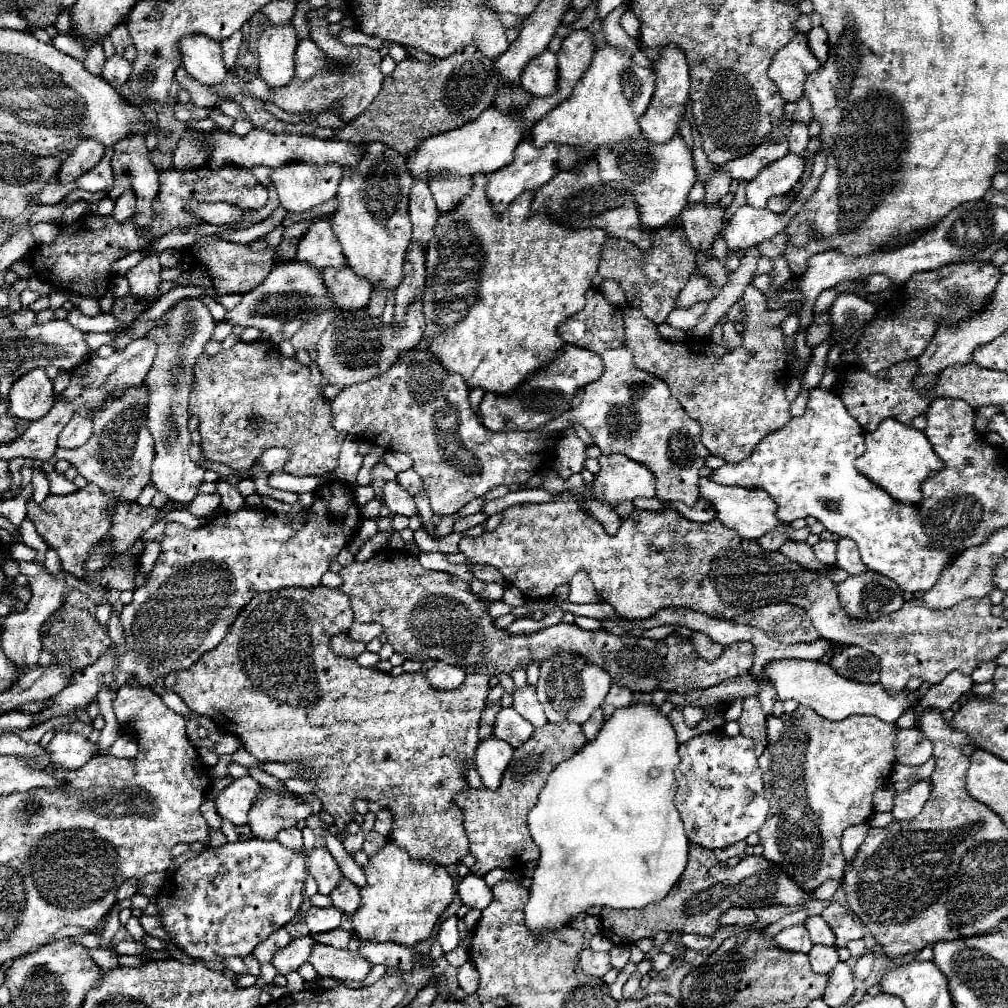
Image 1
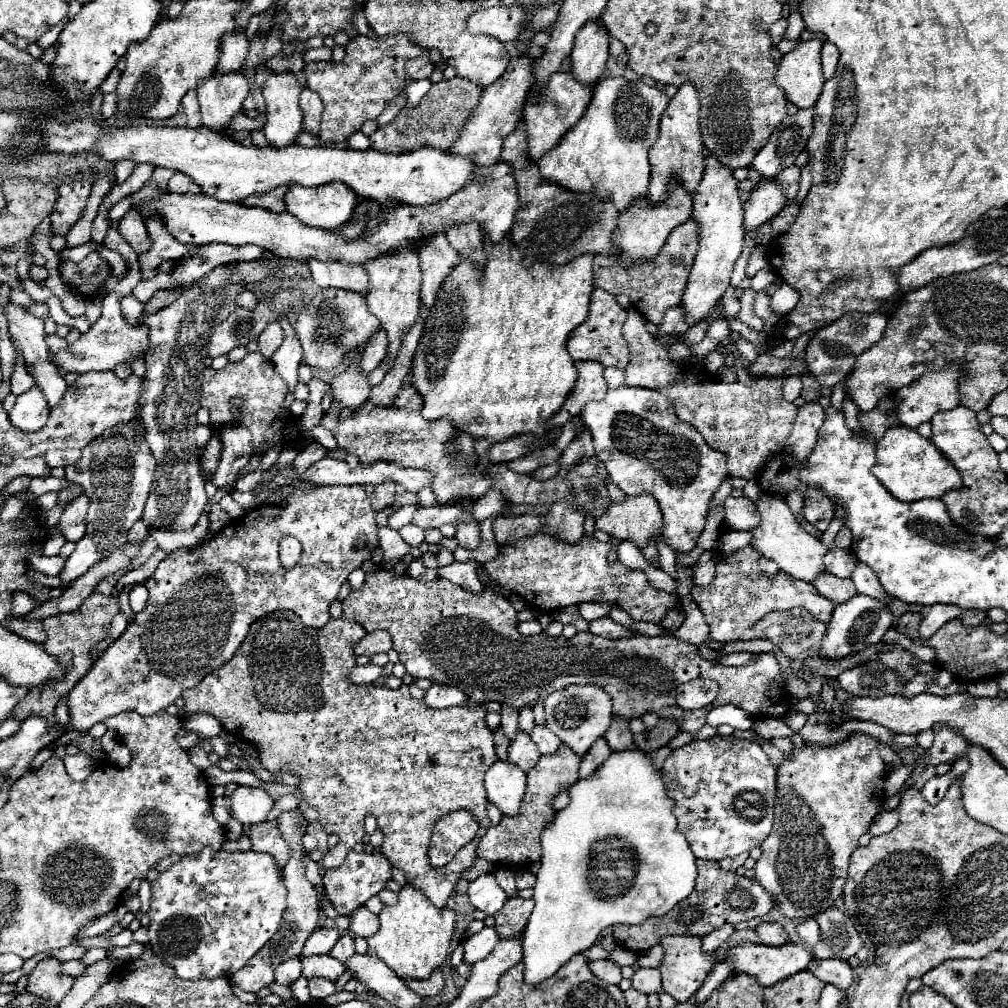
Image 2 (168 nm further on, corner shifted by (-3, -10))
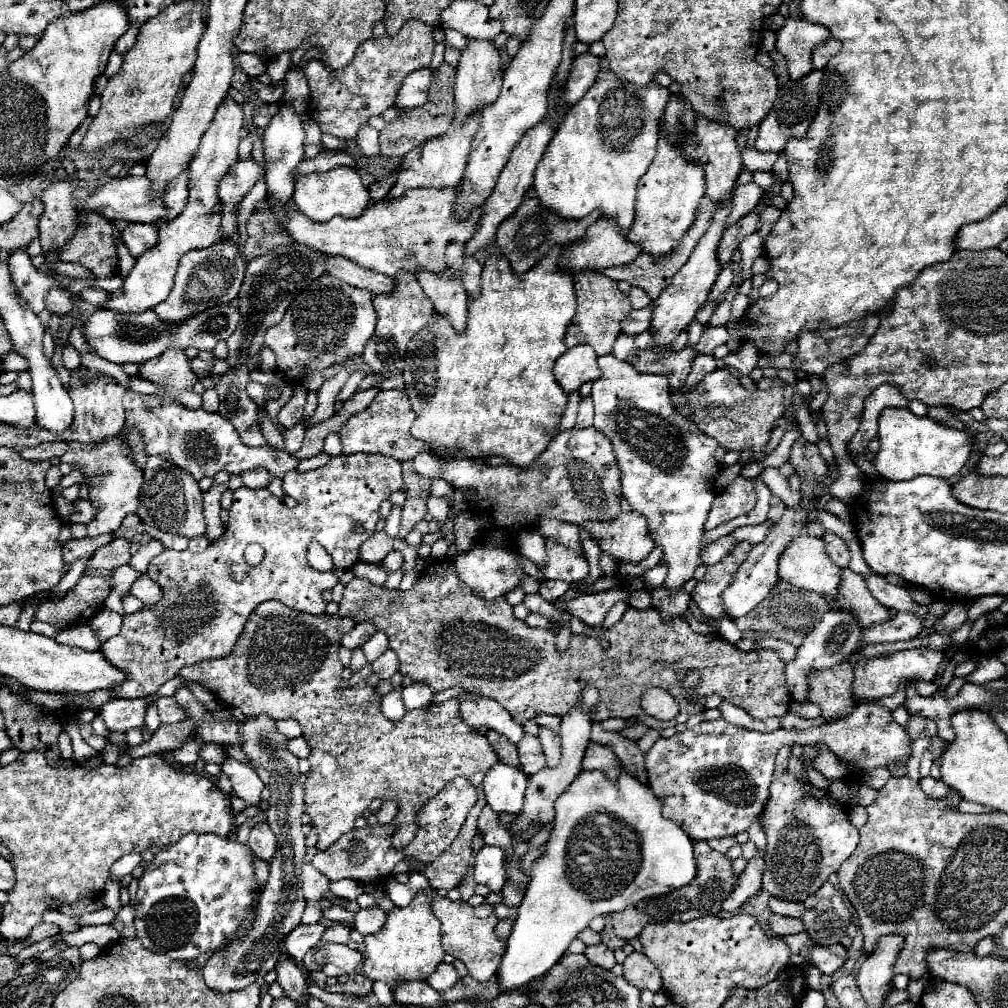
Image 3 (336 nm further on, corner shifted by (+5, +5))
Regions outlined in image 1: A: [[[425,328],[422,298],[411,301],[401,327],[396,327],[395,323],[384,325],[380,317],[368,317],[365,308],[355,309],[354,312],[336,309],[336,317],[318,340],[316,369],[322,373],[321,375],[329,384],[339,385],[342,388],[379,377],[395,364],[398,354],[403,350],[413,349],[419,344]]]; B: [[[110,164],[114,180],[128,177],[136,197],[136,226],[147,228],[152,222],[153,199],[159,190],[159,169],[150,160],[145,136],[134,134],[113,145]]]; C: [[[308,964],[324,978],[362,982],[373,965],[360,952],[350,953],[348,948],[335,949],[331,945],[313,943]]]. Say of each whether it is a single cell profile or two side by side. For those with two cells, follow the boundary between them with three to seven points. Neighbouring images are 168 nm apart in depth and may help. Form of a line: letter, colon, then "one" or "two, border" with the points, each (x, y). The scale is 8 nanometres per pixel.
A: one
B: one
C: one

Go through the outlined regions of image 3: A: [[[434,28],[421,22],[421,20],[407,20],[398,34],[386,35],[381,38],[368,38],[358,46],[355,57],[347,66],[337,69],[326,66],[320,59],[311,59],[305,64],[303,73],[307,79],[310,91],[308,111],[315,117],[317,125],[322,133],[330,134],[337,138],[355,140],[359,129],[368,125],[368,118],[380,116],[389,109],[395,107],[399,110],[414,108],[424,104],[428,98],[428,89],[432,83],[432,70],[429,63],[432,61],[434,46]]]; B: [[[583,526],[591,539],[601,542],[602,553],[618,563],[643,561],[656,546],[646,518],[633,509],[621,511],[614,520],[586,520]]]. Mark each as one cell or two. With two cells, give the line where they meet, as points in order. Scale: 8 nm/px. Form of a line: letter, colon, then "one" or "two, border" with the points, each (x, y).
A: two, border (427, 67), (420, 67), (411, 71), (402, 80), (396, 91), (394, 105)
B: one

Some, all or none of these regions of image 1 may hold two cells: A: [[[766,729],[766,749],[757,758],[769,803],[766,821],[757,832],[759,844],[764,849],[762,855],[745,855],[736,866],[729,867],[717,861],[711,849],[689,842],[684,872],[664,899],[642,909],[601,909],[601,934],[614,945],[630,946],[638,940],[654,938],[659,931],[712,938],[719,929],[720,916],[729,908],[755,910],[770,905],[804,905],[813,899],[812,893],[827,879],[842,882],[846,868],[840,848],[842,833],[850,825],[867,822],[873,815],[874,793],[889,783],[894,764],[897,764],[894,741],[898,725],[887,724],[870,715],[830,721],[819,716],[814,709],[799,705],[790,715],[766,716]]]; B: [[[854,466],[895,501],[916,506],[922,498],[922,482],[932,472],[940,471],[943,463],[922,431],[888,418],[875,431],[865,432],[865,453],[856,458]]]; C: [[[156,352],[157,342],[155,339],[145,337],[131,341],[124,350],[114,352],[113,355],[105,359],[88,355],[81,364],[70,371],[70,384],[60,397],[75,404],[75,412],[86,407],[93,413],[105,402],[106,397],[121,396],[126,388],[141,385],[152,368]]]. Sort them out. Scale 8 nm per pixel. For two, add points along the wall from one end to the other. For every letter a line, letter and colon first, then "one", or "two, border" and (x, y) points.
A: two, border (761, 855), (782, 867), (805, 890), (813, 891)
B: one
C: one

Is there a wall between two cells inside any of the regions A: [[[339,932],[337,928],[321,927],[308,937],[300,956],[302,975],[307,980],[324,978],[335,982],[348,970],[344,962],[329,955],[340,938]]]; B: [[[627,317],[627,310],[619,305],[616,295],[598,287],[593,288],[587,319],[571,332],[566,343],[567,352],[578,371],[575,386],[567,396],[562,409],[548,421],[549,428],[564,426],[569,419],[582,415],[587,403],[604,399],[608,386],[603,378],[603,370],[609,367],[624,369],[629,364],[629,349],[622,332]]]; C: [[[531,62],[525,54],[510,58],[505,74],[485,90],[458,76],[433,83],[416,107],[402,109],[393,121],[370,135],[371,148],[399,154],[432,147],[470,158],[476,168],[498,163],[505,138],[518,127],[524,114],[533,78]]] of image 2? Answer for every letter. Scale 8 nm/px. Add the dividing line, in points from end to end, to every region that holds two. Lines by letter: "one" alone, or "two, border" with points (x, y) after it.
A: two, border (328, 955), (313, 954), (300, 958)
B: two, border (574, 362), (587, 359), (597, 360), (606, 367)
C: two, border (482, 90), (472, 113), (466, 119), (463, 128), (448, 150)

